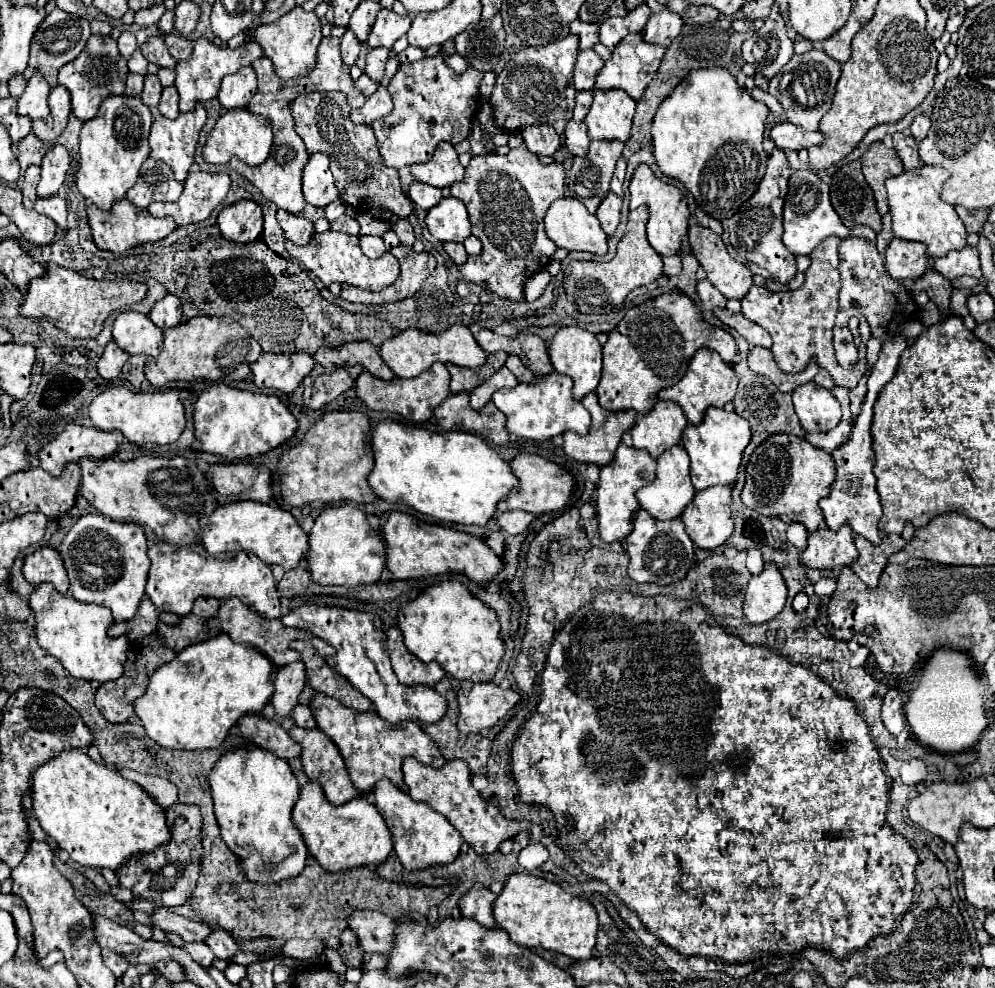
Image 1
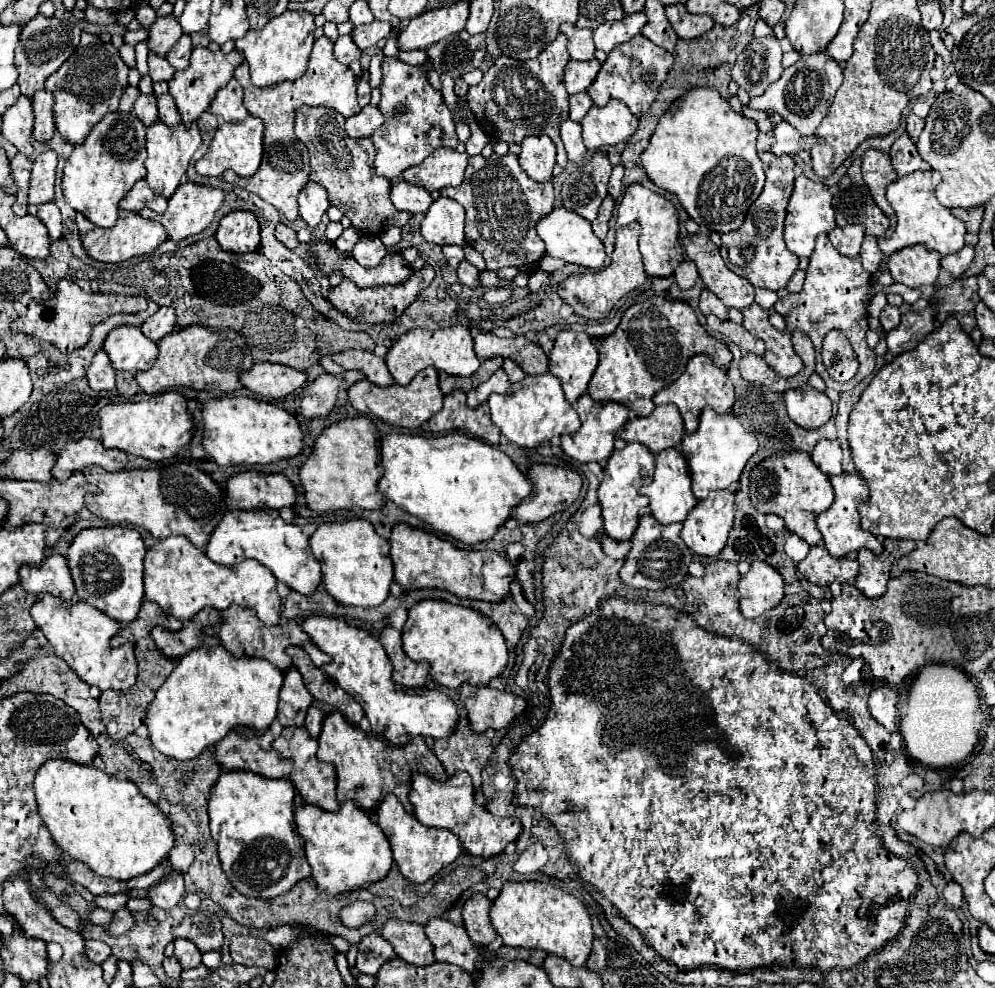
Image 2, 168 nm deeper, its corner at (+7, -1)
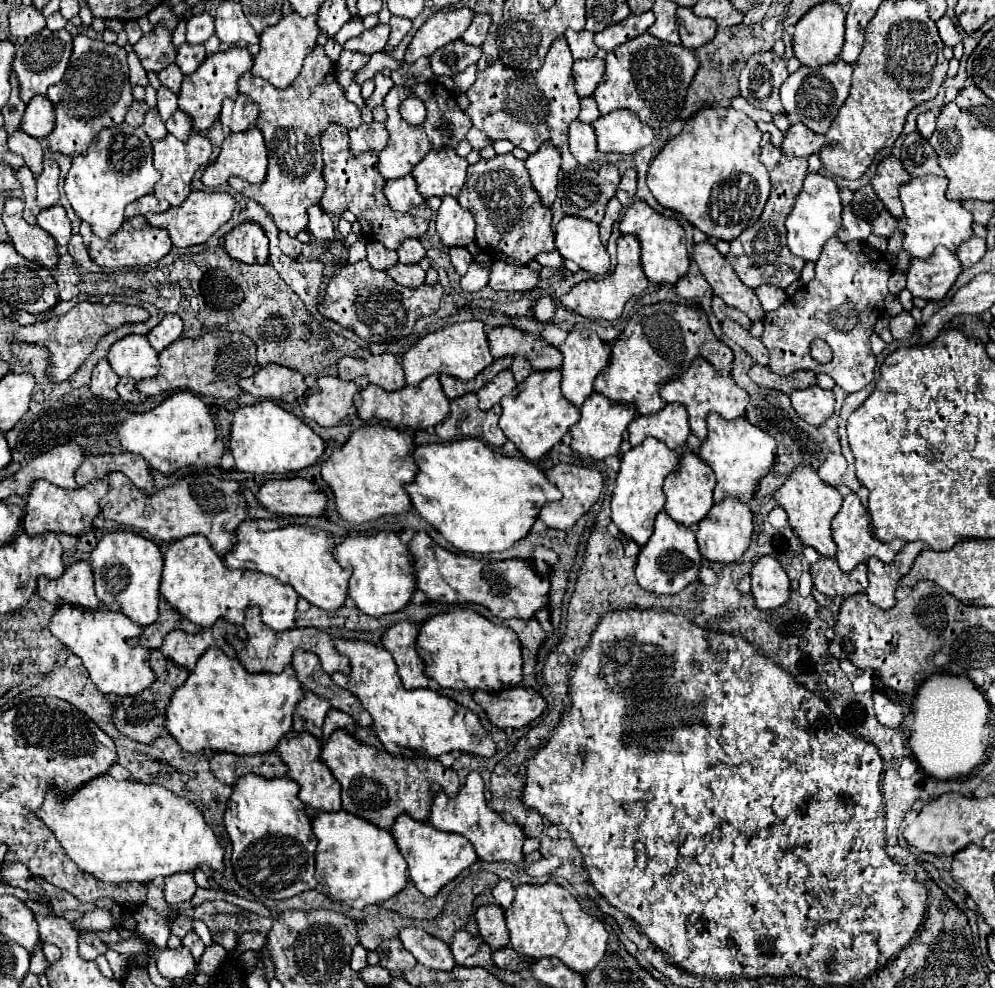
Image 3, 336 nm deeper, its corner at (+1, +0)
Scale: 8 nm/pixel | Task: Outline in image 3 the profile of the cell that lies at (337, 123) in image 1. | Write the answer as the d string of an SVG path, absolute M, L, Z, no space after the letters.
M331 123L321 133L321 147L323 147L323 163L325 163L323 179L327 183L321 197L321 207L325 213L333 213L339 217L343 211L351 211L361 223L361 235L367 241L383 243L387 249L397 249L403 239L421 237L427 231L427 225L431 219L429 205L423 203L411 213L393 211L387 203L387 197L383 195L385 179L377 171L377 153L365 151L365 153L353 155L349 149L349 135L345 125Z

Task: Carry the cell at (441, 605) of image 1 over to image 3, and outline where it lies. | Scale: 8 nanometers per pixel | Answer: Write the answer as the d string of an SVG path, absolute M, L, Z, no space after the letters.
M455 609L449 613L439 613L425 619L419 627L417 635L417 653L427 665L427 677L435 679L439 687L449 689L483 689L483 691L499 691L505 687L517 687L521 683L521 649L515 633L503 625L493 625L489 619L471 609Z

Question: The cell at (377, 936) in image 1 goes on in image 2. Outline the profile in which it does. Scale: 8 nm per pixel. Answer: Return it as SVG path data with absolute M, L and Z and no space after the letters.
M389 920L381 928L381 934L393 944L397 956L405 962L415 966L431 966L435 962L433 944L421 924Z

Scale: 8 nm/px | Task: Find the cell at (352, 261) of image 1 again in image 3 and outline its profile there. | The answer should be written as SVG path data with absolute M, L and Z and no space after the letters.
M397 263L391 269L387 269L387 275L403 287L419 287L425 281L425 271L417 263L413 263L413 265Z

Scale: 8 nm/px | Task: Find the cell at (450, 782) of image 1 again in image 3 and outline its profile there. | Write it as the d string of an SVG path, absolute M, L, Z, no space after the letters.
M471 773L455 797L447 797L439 787L435 789L429 823L441 831L461 833L463 837L467 837L471 841L471 845L475 847L475 853L481 861L517 863L523 859L521 847L525 841L525 833L523 833L521 825L505 823L499 813L495 813L487 807L485 797L483 797L483 779L479 773Z

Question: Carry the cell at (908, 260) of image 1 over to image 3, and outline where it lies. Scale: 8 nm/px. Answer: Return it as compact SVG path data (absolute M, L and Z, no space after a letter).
M935 249L927 259L911 259L907 269L907 289L913 297L943 299L961 273L959 259L949 249Z

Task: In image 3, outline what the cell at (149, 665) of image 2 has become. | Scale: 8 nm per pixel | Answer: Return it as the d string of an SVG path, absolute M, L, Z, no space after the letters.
M159 649L151 651L151 669L155 673L155 681L153 685L149 685L147 689L143 689L137 695L131 697L119 697L115 707L113 707L113 723L117 727L117 731L133 741L139 743L151 743L153 739L159 737L161 729L163 729L163 717L165 717L165 707L171 699L171 693L183 685L183 681L189 677L189 671L181 665L175 665L173 661L169 661L167 657L163 657L163 653Z

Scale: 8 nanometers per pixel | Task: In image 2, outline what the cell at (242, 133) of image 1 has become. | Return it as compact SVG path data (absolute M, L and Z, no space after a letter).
M249 116L245 122L235 122L235 124L221 124L219 130L215 132L215 138L211 142L211 148L207 154L195 164L195 170L201 176L209 178L219 178L225 170L233 170L237 176L253 176L259 170L263 156L263 122L259 118Z

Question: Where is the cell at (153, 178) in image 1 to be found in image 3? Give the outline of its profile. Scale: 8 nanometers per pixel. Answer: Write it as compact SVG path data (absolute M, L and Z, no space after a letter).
M149 193L149 195L143 195L141 199L133 201L131 205L127 205L125 217L145 215L145 213L149 213L149 211L153 211L153 213L163 213L163 211L167 211L167 209L169 209L169 203L167 203L167 201L159 201L159 199L155 199L153 193Z

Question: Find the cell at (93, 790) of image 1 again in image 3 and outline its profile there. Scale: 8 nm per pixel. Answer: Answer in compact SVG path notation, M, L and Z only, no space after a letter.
M105 773L83 783L75 793L57 793L55 787L47 789L45 801L37 815L45 821L47 827L51 827L51 831L55 833L67 855L79 865L79 869L97 877L99 881L149 883L155 877L169 877L179 871L193 871L201 863L209 865L211 869L223 871L223 847L219 845L211 827L205 823L199 809L195 809L191 801L177 797L169 789L159 785L145 785L131 779L117 781L109 773Z

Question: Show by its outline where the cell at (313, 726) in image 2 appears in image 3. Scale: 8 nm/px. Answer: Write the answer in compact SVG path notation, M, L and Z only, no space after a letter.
M331 709L325 717L325 723L323 723L323 735L321 735L321 741L325 743L329 739L329 735L335 731L335 729L347 729L349 733L353 733L355 729L355 721L351 715L343 713L343 711L337 711L337 709Z

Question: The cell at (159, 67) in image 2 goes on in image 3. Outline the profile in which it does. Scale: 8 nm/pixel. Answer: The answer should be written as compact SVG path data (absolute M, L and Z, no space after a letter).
M169 65L167 69L163 69L159 73L159 81L161 81L161 85L169 87L173 93L179 93L181 81L183 81L183 73L181 73L181 69L177 65Z

